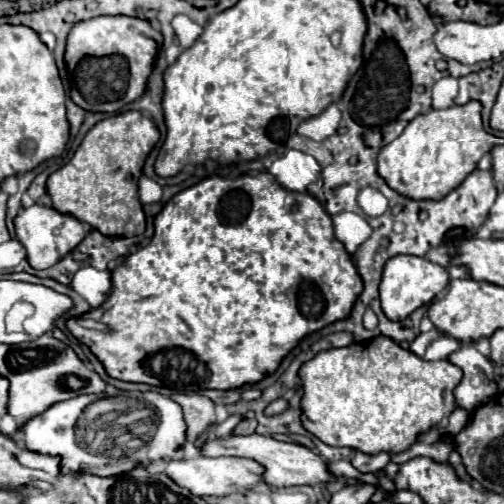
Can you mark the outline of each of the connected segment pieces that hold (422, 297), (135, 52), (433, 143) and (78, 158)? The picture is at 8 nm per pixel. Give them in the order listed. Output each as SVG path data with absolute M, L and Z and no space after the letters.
M398 255L386 261L382 283L380 283L380 301L382 311L390 321L402 321L418 307L430 303L438 293L442 293L450 283L448 271L436 263L430 263L424 257L414 255Z
M100 15L78 21L68 33L64 61L72 73L70 97L92 113L118 113L146 91L154 57L163 42L161 33L148 21L126 15Z
M468 101L448 109L430 109L414 117L402 135L380 149L378 175L388 187L410 199L442 199L476 169L484 153L502 143L500 137L484 131L480 111L480 101Z
M126 111L98 121L86 133L72 159L48 177L52 207L60 213L74 215L108 237L142 235L146 217L138 199L138 179L144 159L158 139L156 125L140 111Z

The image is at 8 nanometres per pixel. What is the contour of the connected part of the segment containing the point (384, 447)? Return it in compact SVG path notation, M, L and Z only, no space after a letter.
M374 337L374 341L320 351L310 361L302 363L298 375L304 391L300 399L302 427L328 445L350 447L376 455L382 451L400 453L408 449L416 441L418 433L430 431L438 421L448 417L456 407L452 391L462 379L462 369L446 359L426 361L416 357L416 353L402 349L396 341L390 341L390 337Z

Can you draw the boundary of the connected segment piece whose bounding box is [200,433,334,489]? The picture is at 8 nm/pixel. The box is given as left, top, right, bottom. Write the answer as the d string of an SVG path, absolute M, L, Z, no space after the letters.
M250 433L250 435L226 435L226 437L218 437L218 439L208 439L206 443L202 443L200 447L202 455L208 457L220 457L220 455L234 455L234 457L248 457L258 461L264 467L262 479L264 483L268 483L270 487L294 487L294 485L324 485L328 481L332 481L334 477L328 473L326 469L326 461L324 457L320 457L316 451L296 445L296 443L284 443L278 441L270 435L258 435L258 433Z

